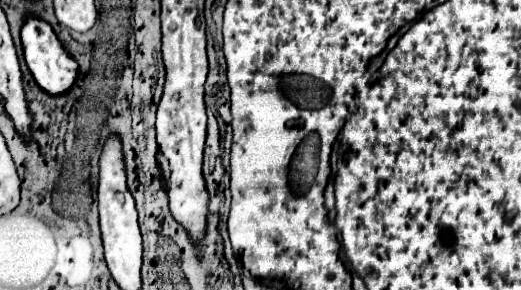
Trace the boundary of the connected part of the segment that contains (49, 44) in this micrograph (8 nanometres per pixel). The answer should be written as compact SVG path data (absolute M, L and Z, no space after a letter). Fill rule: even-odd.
M28 17L24 27L22 27L22 45L24 45L24 55L30 73L34 75L36 83L52 97L64 95L72 89L76 77L78 77L78 63L76 59L70 57L70 53L62 47L58 37L54 35L52 27L46 21L40 21L36 17Z

